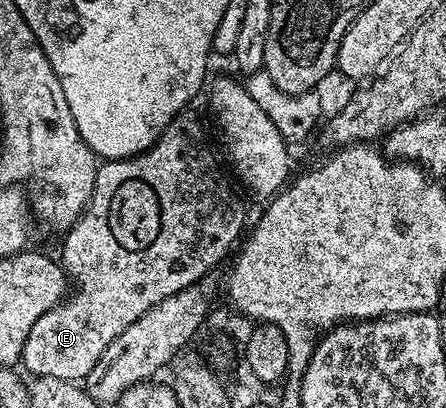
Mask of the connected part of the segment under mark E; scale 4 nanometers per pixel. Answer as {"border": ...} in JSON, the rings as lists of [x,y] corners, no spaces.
{"border":[[[183,114],[176,117],[162,131],[160,139],[148,150],[123,160],[107,160],[99,167],[94,189],[92,190],[92,198],[81,218],[71,226],[69,232],[65,233],[63,240],[66,241],[62,244],[62,256],[60,255],[60,263],[66,269],[69,283],[73,287],[74,284],[78,287],[78,293],[75,296],[73,294],[67,295],[61,304],[56,305],[52,310],[48,310],[40,318],[36,318],[36,326],[32,326],[32,330],[28,330],[28,338],[24,342],[20,364],[21,367],[24,366],[31,372],[31,377],[47,376],[48,378],[60,378],[61,380],[73,380],[75,382],[85,381],[86,375],[92,370],[92,366],[96,366],[96,362],[100,362],[100,354],[104,354],[104,350],[108,350],[108,346],[112,346],[112,342],[116,342],[116,338],[120,338],[120,334],[124,334],[124,330],[128,330],[128,326],[132,326],[132,322],[136,322],[136,318],[140,318],[140,314],[148,314],[148,310],[152,310],[152,306],[156,306],[156,302],[164,302],[164,298],[168,298],[177,292],[183,292],[184,289],[195,284],[200,278],[211,275],[215,271],[214,267],[226,255],[229,257],[232,249],[239,243],[240,237],[247,227],[246,204],[238,197],[238,194],[240,195],[239,189],[236,187],[231,173],[224,167],[211,137],[210,140],[206,137],[201,122],[190,115]]]}

